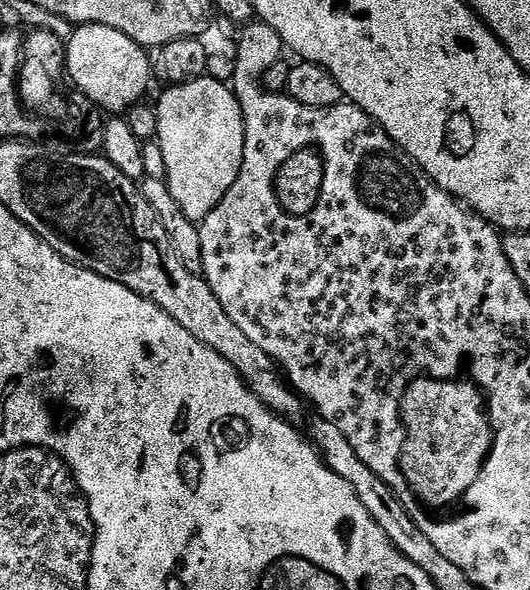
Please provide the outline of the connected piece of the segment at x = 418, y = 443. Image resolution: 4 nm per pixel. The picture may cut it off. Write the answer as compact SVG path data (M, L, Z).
M423 376L414 380L402 395L402 426L406 429L406 441L402 447L402 473L406 485L427 509L442 508L463 499L467 490L476 482L486 457L490 455L490 445L494 443L494 433L482 389L466 378L434 380Z

